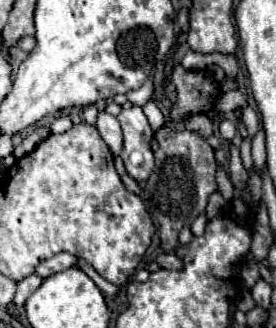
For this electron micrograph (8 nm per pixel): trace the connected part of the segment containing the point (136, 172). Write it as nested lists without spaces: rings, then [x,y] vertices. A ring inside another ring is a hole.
[[[142,107],[124,109],[118,117],[124,131],[124,149],[120,153],[124,167],[132,179],[148,179],[154,169],[154,155],[150,151],[152,129],[142,113]]]

